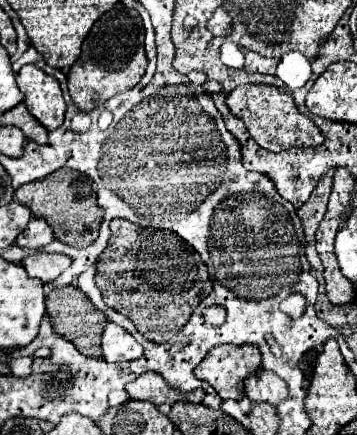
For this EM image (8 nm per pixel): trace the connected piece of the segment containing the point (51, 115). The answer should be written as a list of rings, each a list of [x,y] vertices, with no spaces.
[[[28,64],[20,68],[20,72],[16,74],[16,82],[26,96],[26,108],[40,120],[46,130],[56,130],[62,124],[66,112],[66,102],[58,80]]]

